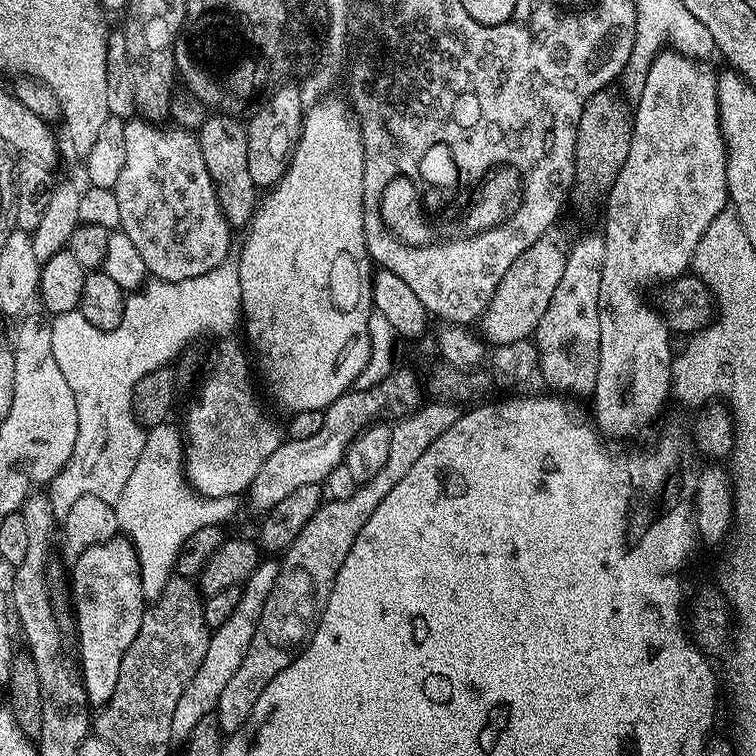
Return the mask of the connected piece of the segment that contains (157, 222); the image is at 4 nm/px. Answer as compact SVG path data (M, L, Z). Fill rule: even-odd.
M132 118L124 125L126 130L126 162L122 165L122 174L118 174L118 182L114 189L118 198L118 210L122 214L120 228L128 235L130 242L138 246L138 254L142 254L142 262L146 262L149 273L155 279L182 282L186 278L198 278L198 274L206 274L206 270L214 270L222 261L229 259L228 247L232 244L234 229L224 216L222 206L218 202L218 194L214 182L210 178L210 170L206 170L206 158L202 158L202 146L197 133L177 126L161 126L159 123L143 118Z

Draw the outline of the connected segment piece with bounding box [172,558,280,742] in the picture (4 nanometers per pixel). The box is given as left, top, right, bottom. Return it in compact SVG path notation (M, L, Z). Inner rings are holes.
M261 559L254 574L250 574L250 578L242 585L238 606L234 606L234 614L230 614L230 618L226 618L226 622L222 622L222 626L218 626L209 635L206 658L202 658L202 666L198 666L194 678L190 678L190 686L182 690L182 698L178 698L178 706L174 706L173 741L187 740L194 726L202 722L202 718L215 713L218 698L222 698L222 689L226 687L226 682L230 682L230 678L234 678L234 670L242 666L242 658L246 658L246 650L250 650L250 638L254 638L254 630L258 626L262 606L266 606L266 598L278 578L279 569L280 565L275 559Z

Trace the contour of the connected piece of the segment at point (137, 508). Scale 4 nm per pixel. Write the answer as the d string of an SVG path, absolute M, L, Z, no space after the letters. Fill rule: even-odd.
M165 422L147 429L137 465L134 466L125 489L122 490L119 498L113 504L120 532L131 541L135 546L135 552L138 554L139 573L142 579L142 592L145 601L155 602L161 596L162 590L165 589L168 581L172 578L176 556L180 553L186 539L205 526L224 526L224 523L235 514L236 503L238 503L238 500L235 496L219 496L210 499L197 495L189 487L188 481L184 477L183 433L177 425L175 427L172 422Z

